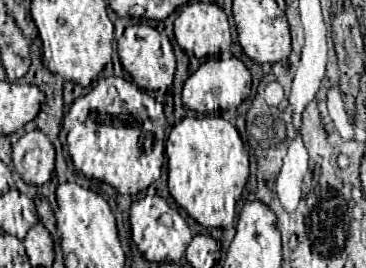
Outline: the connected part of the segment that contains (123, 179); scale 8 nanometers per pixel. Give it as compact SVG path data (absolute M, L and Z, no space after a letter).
M119 76L97 82L85 96L77 98L65 120L67 148L75 168L85 176L111 184L119 194L139 194L161 176L165 160L165 114L137 84Z

